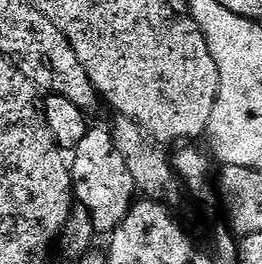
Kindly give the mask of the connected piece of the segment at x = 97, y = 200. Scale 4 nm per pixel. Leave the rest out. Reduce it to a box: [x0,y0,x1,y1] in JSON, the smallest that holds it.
[70,126,138,233]

